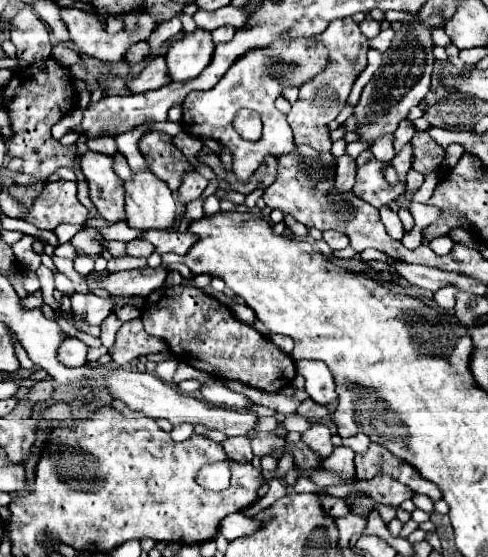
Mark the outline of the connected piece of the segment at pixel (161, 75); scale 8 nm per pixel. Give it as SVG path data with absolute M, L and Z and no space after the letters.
M162 56L158 58L152 58L144 72L136 78L132 78L128 82L128 88L134 92L134 94L140 94L140 92L148 92L148 90L156 90L164 84L170 82L170 74L168 74L168 66L166 66L166 60Z

